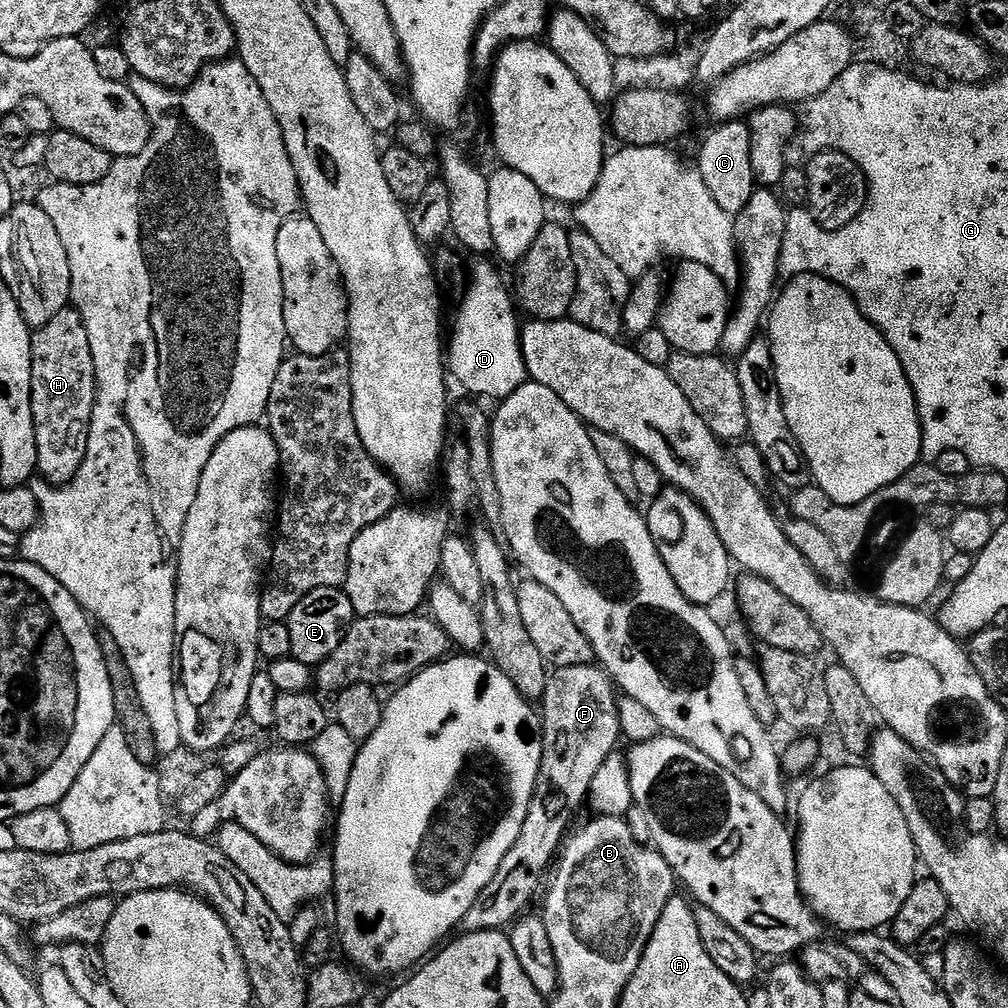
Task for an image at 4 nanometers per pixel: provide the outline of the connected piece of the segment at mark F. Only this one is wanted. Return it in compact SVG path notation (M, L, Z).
M595 663L555 669L549 675L544 691L542 727L542 762L534 798L530 802L530 814L526 814L518 842L514 842L510 854L502 858L498 874L494 874L490 886L486 886L480 899L470 906L462 925L465 933L507 929L529 911L528 903L535 898L536 891L537 896L541 891L550 865L557 859L573 827L576 811L589 799L594 778L598 770L602 770L602 762L617 751L619 744L616 743L622 740L620 700L611 676Z

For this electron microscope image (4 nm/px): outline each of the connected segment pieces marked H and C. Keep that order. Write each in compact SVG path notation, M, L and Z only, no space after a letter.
M69 306L63 312L54 314L54 318L50 318L50 322L46 322L46 326L35 329L32 332L32 409L34 410L34 426L36 427L36 437L38 438L38 466L36 470L50 485L64 485L71 482L78 474L78 470L86 458L86 446L90 438L90 422L92 421L94 406L96 405L96 371L94 370L94 354L90 354L88 337L81 334L83 331L83 318L77 316L76 309Z
M743 119L721 123L705 138L700 148L698 170L702 174L702 182L706 182L706 190L710 190L714 202L718 202L728 216L734 218L746 210L758 185L750 166L750 129Z

